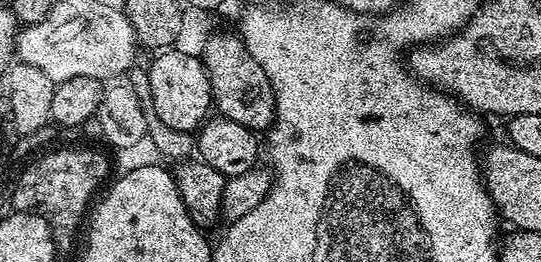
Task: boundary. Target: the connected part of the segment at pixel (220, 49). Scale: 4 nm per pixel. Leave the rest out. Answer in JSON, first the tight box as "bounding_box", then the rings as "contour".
{"bounding_box":[201,35,275,134],"contour":[[[238,35],[211,36],[203,44],[201,59],[209,74],[213,108],[226,120],[241,122],[241,126],[259,134],[275,123],[275,91],[265,78],[265,70],[244,46]]]}

